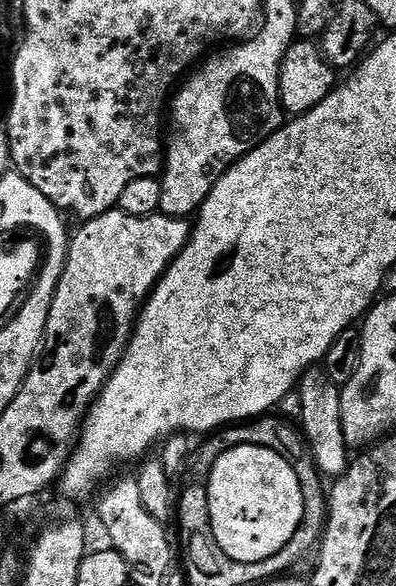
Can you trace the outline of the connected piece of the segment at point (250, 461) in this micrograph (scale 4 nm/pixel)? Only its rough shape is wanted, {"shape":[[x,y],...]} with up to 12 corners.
{"shape":[[237,446],[205,483],[216,544],[276,555],[304,516],[269,446]]}

